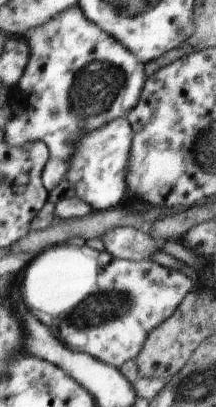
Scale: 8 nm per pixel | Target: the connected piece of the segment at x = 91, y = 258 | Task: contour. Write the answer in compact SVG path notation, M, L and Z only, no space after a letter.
M75 241L49 247L49 249L44 249L41 253L34 256L21 270L18 276L17 288L29 313L39 319L43 325L47 325L53 331L55 337L59 337L69 348L75 349L79 353L89 353L91 357L95 357L95 359L99 359L99 361L119 369L127 359L135 359L137 357L141 349L143 349L143 343L147 339L147 333L155 329L158 325L161 325L166 319L171 318L185 295L189 291L193 291L193 281L189 277L185 277L183 273L179 273L179 271L181 270L177 269L177 271L173 271L173 269L165 269L165 267L157 265L152 260L136 261L117 258L107 250L94 250L79 241Z

